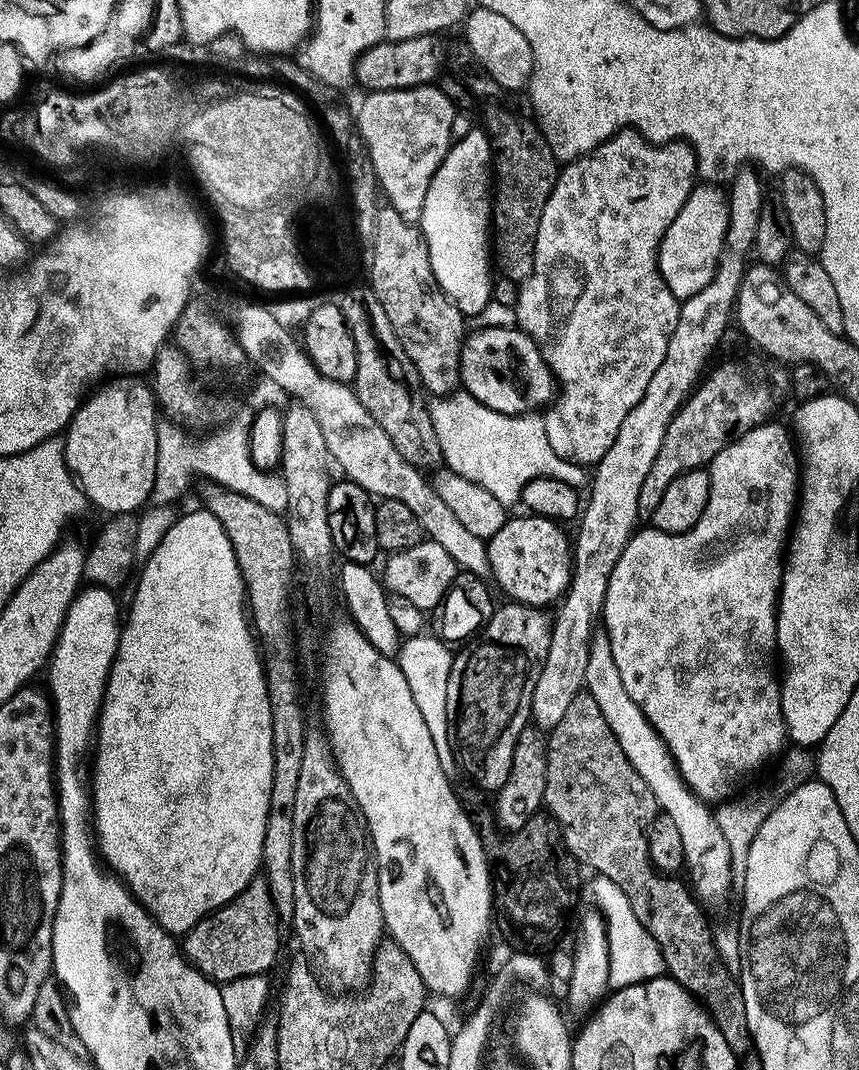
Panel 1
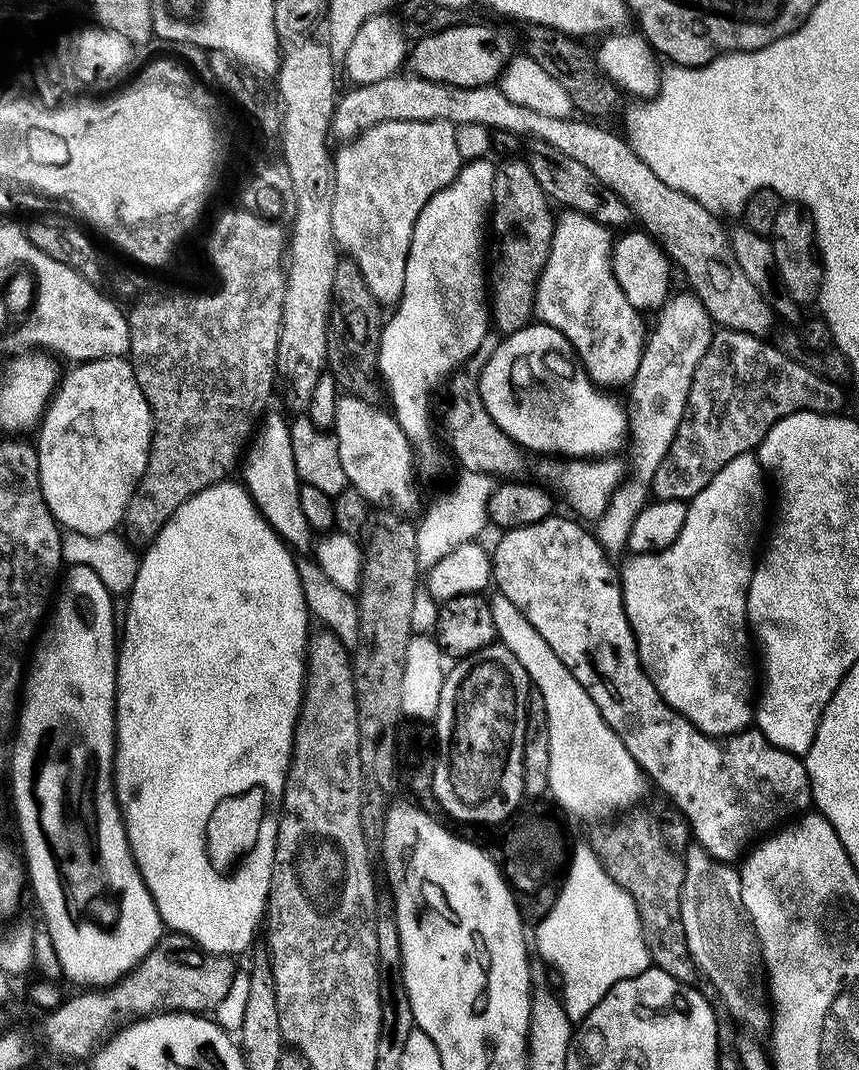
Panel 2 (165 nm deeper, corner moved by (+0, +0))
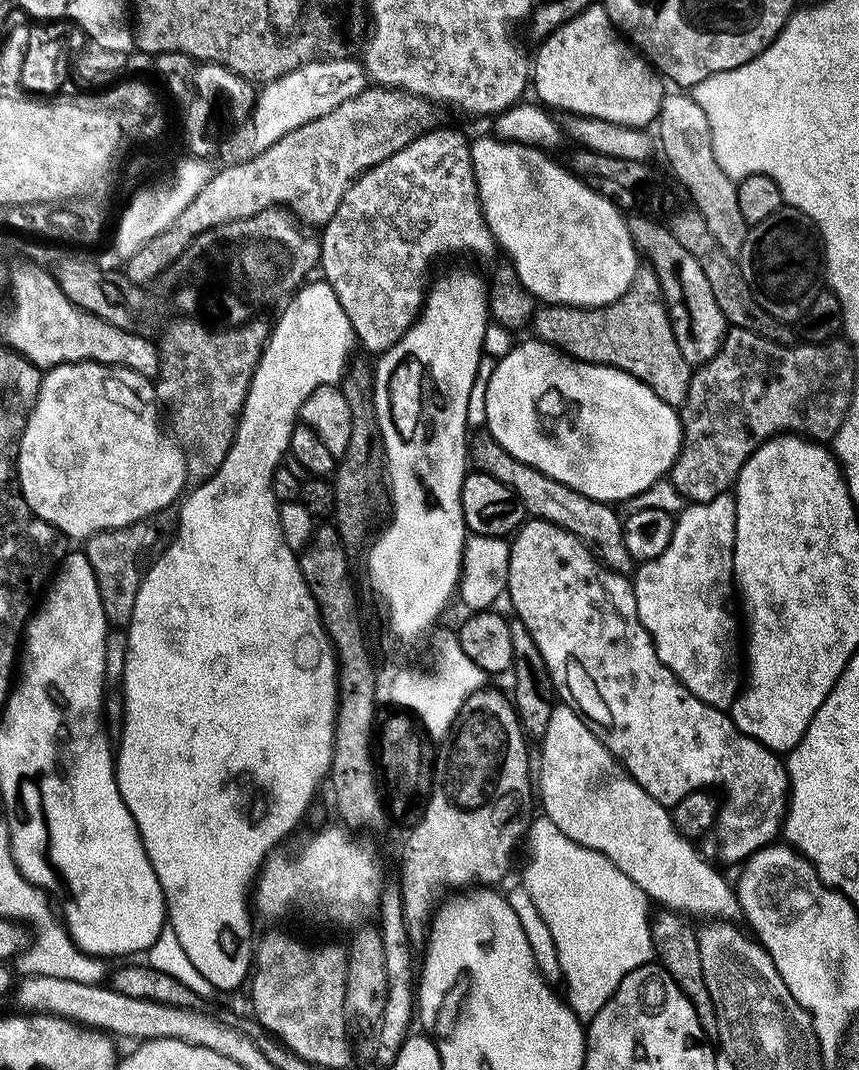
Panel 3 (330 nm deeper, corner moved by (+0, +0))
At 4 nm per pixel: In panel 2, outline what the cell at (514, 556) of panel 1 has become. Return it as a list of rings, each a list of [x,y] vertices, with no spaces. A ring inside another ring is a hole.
[[[553,514],[542,522],[534,522],[533,524],[522,526],[521,528],[507,529],[507,531],[501,535],[504,537],[497,542],[496,549],[493,547],[490,552],[494,588],[496,584],[495,591],[501,596],[510,598],[510,602],[514,602],[514,606],[518,606],[518,610],[522,610],[522,614],[526,614],[526,622],[530,622],[530,626],[534,626],[534,630],[538,630],[538,634],[542,634],[542,638],[546,638],[546,646],[550,646],[550,650],[554,650],[554,654],[558,654],[558,658],[561,662],[568,667],[570,674],[574,674],[574,678],[578,678],[578,682],[586,690],[586,694],[590,694],[594,706],[598,706],[602,718],[619,734],[620,741],[624,743],[626,750],[630,750],[630,754],[634,758],[634,762],[637,766],[643,768],[645,775],[651,781],[653,779],[660,786],[661,790],[672,799],[669,801],[671,801],[675,807],[679,808],[682,814],[686,814],[686,818],[692,827],[692,835],[695,843],[703,848],[704,851],[709,852],[715,860],[721,862],[739,861],[741,857],[745,855],[746,849],[753,841],[763,837],[769,830],[775,829],[777,826],[799,817],[801,813],[812,804],[812,783],[808,777],[808,771],[806,770],[804,761],[801,757],[795,756],[794,753],[774,746],[759,730],[745,730],[736,733],[735,736],[729,736],[727,738],[707,736],[705,732],[695,728],[683,714],[675,712],[675,710],[665,702],[662,698],[662,694],[658,694],[654,682],[648,677],[646,670],[642,666],[640,655],[636,649],[635,634],[633,634],[631,630],[625,630],[622,627],[624,592],[620,588],[620,577],[617,569],[615,567],[612,569],[613,561],[604,553],[602,546],[596,541],[595,535],[593,535],[589,529],[587,532],[587,530],[584,529],[587,527],[585,527],[583,523],[577,522],[575,519],[572,520],[563,520],[559,514]]]

